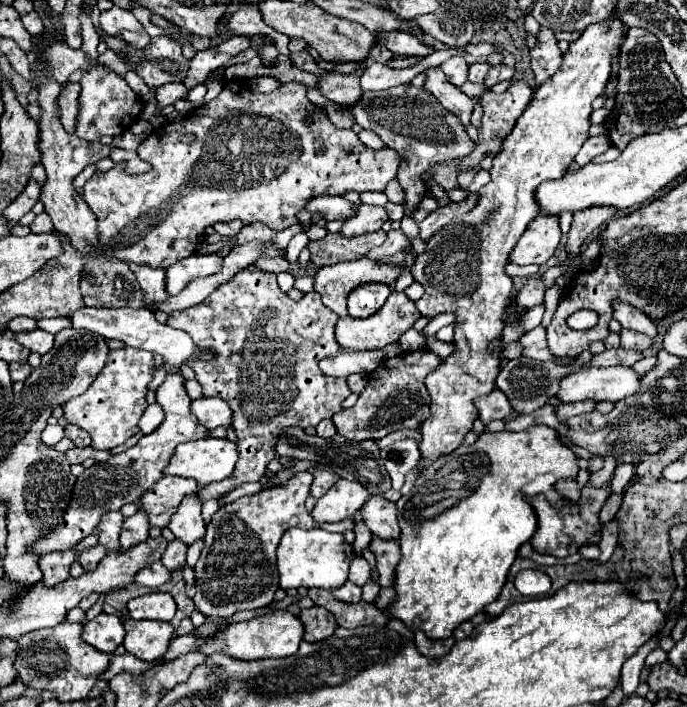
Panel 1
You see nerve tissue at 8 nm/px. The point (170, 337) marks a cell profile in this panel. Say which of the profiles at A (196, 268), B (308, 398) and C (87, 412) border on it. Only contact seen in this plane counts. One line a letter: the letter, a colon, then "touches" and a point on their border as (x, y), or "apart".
A: apart
B: touches (195, 345)
C: touches (139, 348)

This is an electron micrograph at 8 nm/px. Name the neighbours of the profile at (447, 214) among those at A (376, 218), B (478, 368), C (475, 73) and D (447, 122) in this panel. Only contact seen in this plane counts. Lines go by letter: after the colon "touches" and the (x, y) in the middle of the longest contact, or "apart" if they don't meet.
A: apart
B: touches (456, 217)
C: apart
D: touches (418, 234)

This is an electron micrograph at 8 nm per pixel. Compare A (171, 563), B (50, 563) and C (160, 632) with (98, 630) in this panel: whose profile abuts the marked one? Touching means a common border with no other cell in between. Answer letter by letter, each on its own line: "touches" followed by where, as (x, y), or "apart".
A: apart
B: apart
C: touches (124, 632)

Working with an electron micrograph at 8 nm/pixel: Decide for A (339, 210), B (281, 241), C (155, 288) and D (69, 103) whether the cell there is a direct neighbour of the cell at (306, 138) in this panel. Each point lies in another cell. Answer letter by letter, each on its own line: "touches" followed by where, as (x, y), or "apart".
A: touches (320, 195)
B: touches (288, 227)
C: touches (147, 266)
D: apart

